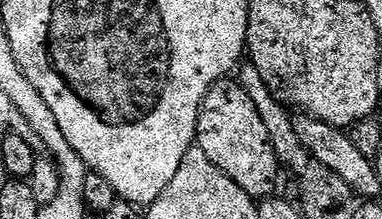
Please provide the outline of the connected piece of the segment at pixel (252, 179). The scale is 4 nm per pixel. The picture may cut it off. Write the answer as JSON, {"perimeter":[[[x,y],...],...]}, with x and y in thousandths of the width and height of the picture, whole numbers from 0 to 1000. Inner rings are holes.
{"perimeter":[[[594,352],[558,379],[534,443],[518,502],[518,612],[513,662],[639,881],[649,881],[668,918],[686,918],[709,886],[717,813],[728,799],[733,731],[707,658],[707,612],[681,553],[681,516],[670,516],[670,479],[660,479],[660,443],[639,425],[631,374]]]}

